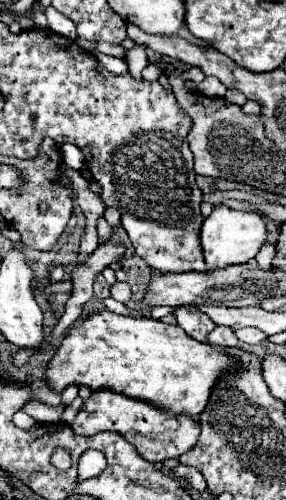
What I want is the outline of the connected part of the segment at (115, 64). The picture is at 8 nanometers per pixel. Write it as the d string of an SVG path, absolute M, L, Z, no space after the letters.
M96 50L92 53L95 55L95 58L99 61L99 63L101 63L101 65L103 65L103 67L105 67L105 69L109 72L117 75L128 72L128 67L124 59L111 57Z

